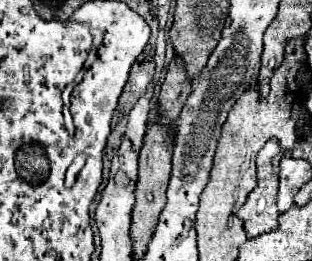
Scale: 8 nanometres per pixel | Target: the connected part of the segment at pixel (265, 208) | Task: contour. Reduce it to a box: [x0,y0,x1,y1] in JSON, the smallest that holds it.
[239,139,283,237]

